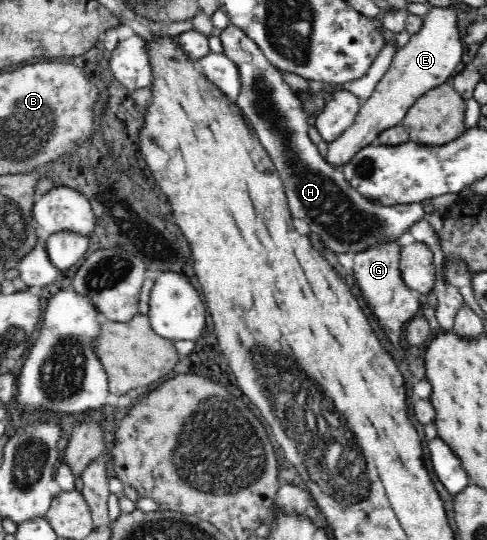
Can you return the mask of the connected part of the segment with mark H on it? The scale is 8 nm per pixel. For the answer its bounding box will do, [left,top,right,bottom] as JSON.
[221,22,424,254]

